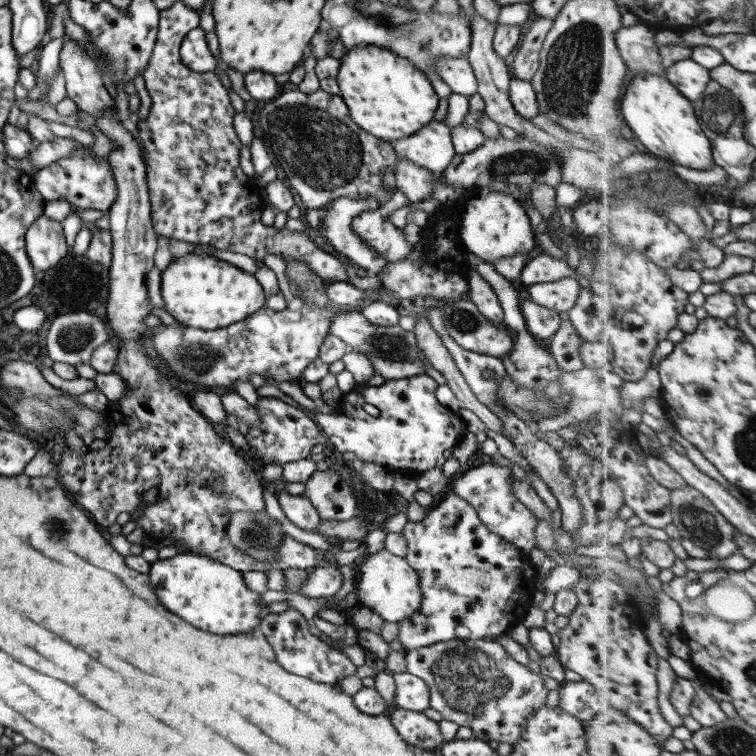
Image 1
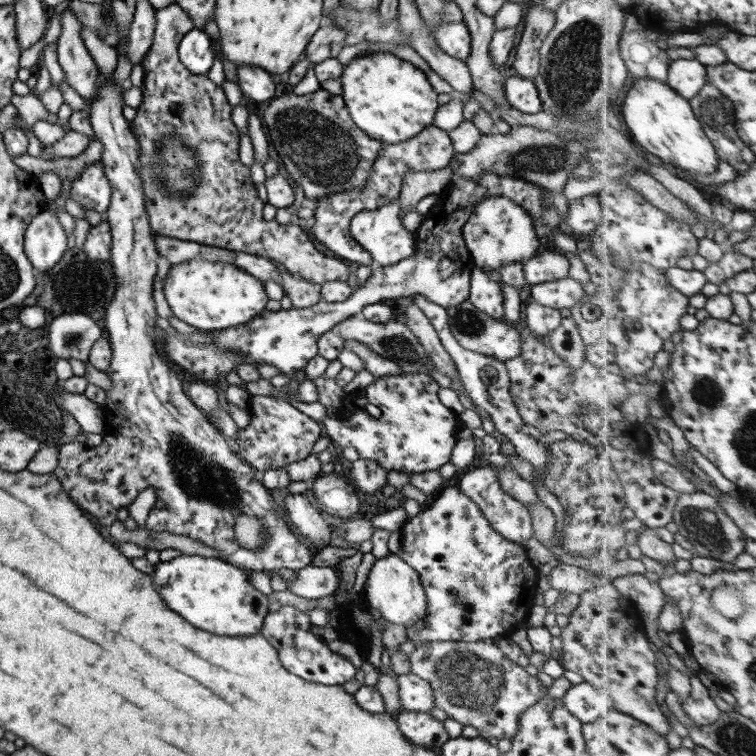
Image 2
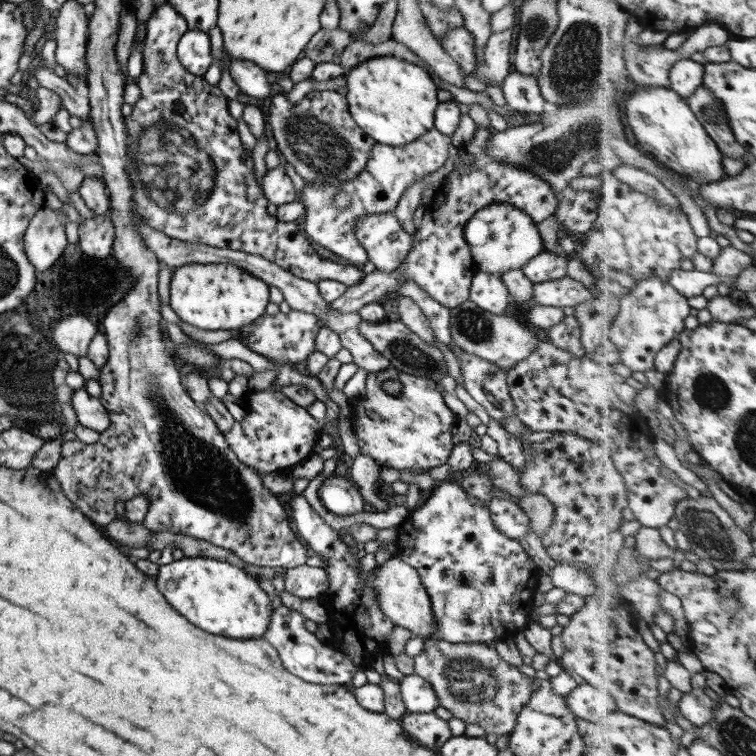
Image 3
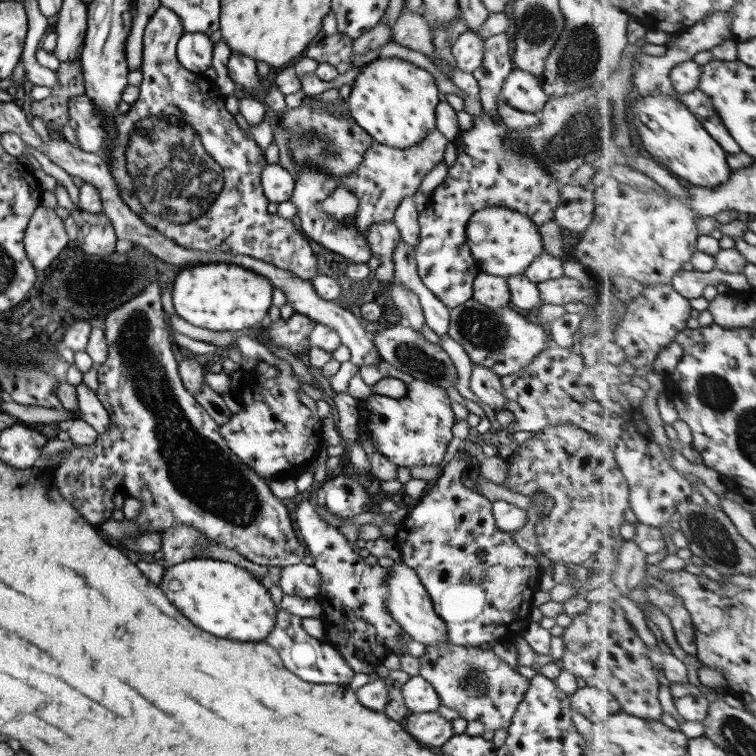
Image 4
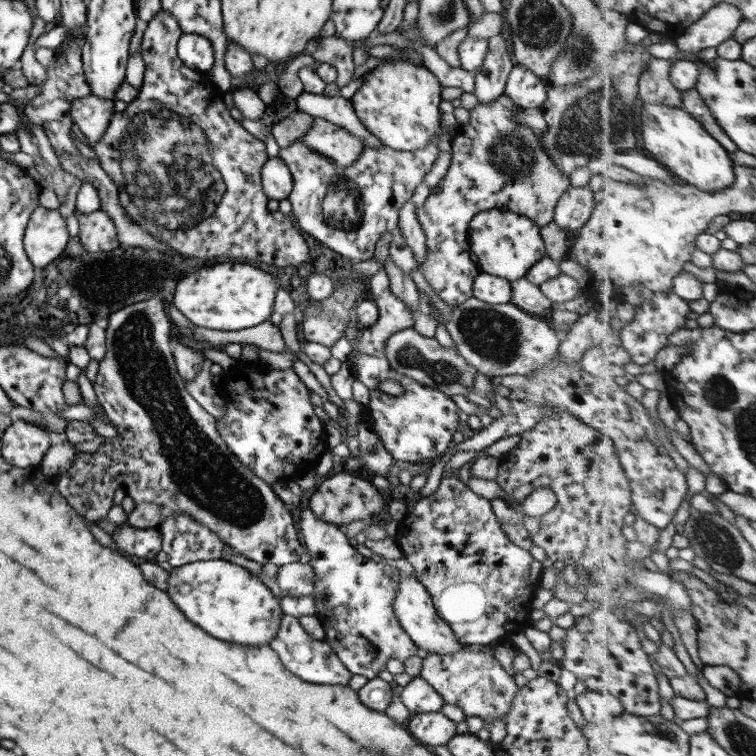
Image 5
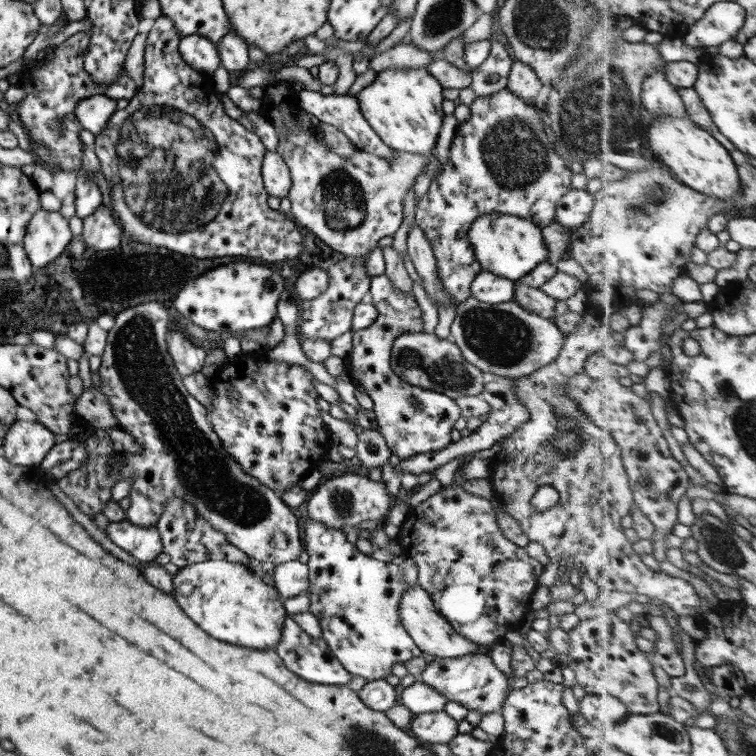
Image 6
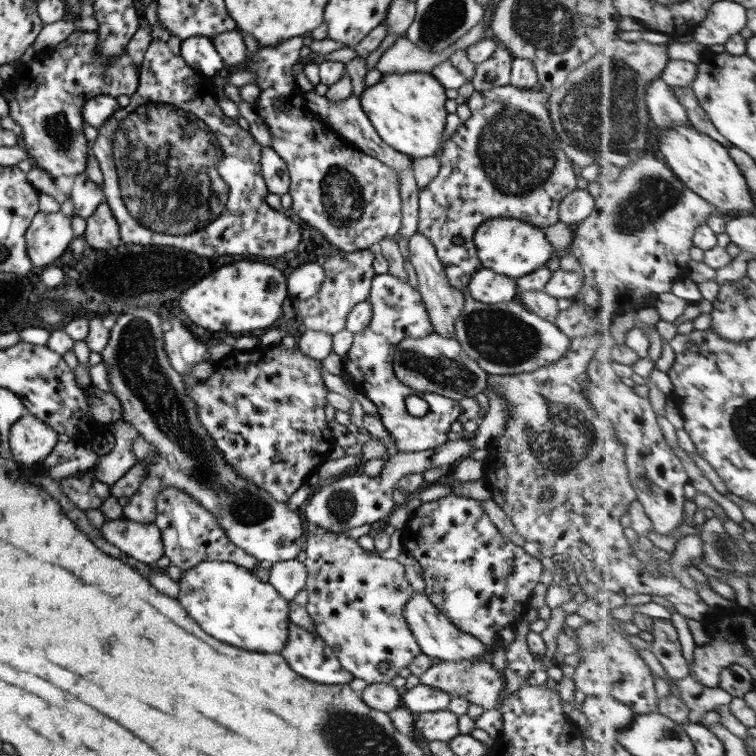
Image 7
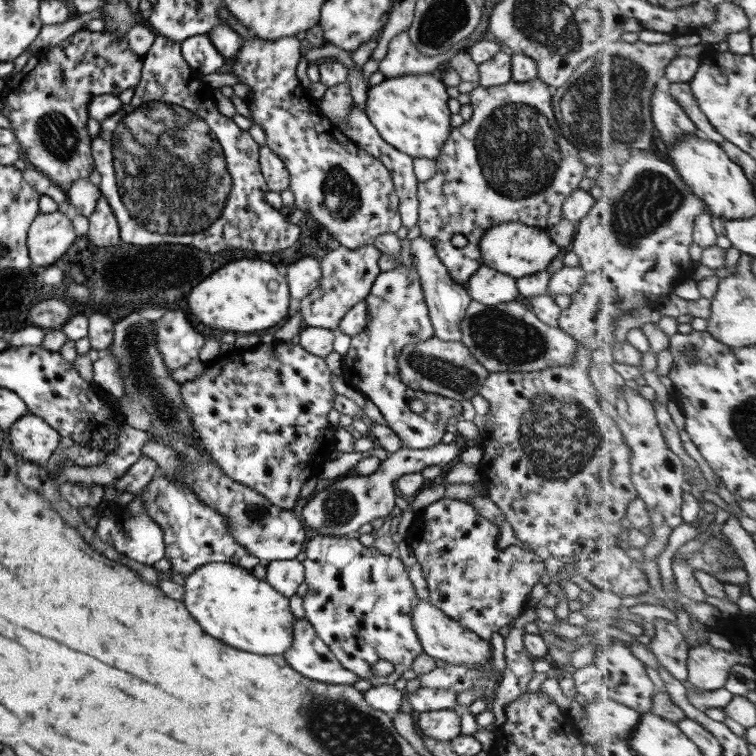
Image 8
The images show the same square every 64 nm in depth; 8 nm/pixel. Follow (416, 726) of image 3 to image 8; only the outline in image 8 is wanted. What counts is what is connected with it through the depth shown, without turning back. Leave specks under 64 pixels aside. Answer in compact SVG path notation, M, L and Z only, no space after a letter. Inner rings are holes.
M453 709L421 713L418 716L419 732L422 736L451 741L462 734L460 714Z

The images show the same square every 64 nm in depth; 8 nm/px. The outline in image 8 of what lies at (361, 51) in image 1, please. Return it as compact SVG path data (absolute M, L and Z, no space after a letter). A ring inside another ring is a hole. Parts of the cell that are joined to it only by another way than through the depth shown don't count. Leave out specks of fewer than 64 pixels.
M432 73L398 75L369 87L365 113L390 146L412 158L435 158L441 154L451 130L447 86Z

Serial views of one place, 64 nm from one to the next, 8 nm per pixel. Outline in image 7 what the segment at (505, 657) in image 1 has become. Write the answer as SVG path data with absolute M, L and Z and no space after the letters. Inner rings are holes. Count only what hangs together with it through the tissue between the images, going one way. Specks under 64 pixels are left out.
M489 657L482 660L443 661L440 664L432 664L420 677L420 683L434 689L440 689L453 697L465 696L470 704L482 706L484 711L494 710L500 707L503 698L503 690L506 688L502 671L491 664Z

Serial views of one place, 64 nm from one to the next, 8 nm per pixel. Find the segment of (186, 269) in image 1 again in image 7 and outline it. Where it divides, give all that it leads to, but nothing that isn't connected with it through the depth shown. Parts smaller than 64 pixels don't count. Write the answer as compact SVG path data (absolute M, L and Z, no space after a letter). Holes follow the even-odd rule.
M242 260L214 270L185 290L180 297L179 307L202 328L234 335L251 334L255 330L268 330L280 318L286 296L287 278L278 268L270 263Z

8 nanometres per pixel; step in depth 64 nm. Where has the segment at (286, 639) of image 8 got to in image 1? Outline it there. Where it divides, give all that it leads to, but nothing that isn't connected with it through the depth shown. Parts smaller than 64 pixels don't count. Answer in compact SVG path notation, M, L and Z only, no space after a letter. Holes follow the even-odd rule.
M192 552L152 562L150 586L164 608L192 626L212 634L234 635L252 632L261 623L262 598L244 582L243 572L207 556Z

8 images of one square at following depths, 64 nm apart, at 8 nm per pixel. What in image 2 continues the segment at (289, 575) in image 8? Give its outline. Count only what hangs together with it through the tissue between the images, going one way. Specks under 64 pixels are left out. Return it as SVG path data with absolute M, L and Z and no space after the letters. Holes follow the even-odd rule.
M310 564L295 572L287 589L296 596L317 600L328 594L334 595L338 588L338 582L340 582L340 577L338 577L336 569Z

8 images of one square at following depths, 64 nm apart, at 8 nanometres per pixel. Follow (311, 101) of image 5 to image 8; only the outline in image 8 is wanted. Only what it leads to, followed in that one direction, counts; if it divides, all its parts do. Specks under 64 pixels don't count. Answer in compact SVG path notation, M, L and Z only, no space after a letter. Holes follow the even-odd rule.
M353 102L351 111L348 113L347 118L343 120L343 124L338 124L340 134L345 134L349 139L352 139L356 146L364 149L368 154L375 156L382 165L388 168L392 181L396 188L396 193L400 198L399 214L401 217L401 226L406 228L408 232L417 225L419 199L417 198L417 184L418 180L413 172L413 158L396 150L390 146L377 131L377 128L370 122L368 115L362 112Z

